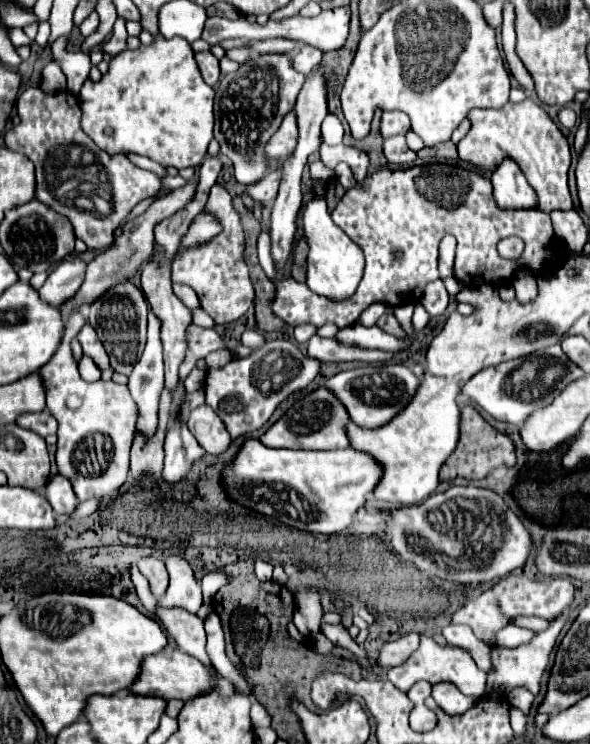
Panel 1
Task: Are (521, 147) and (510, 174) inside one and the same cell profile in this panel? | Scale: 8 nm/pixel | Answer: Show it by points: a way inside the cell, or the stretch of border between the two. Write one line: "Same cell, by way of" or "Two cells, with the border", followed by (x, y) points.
Two cells, with the border (493, 173), (505, 159), (512, 159), (514, 162), (517, 162), (524, 176), (536, 191), (539, 200), (537, 208)

